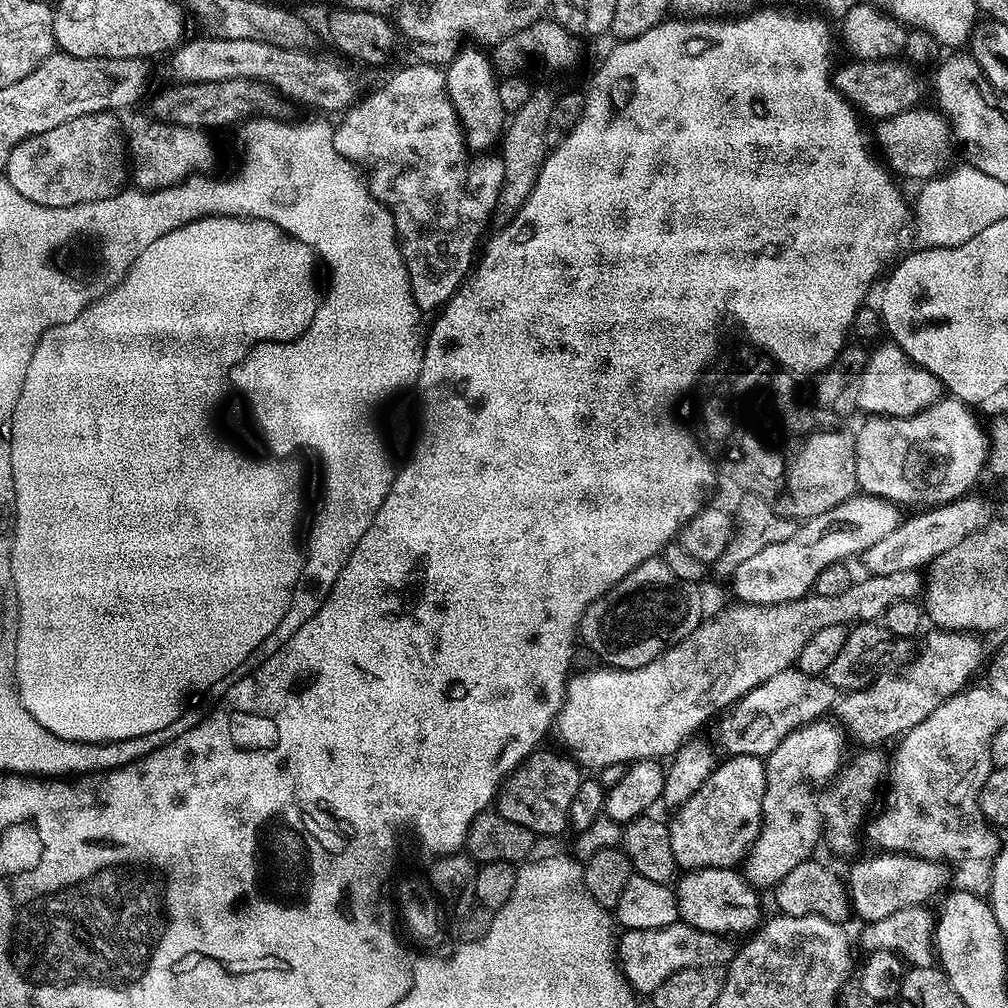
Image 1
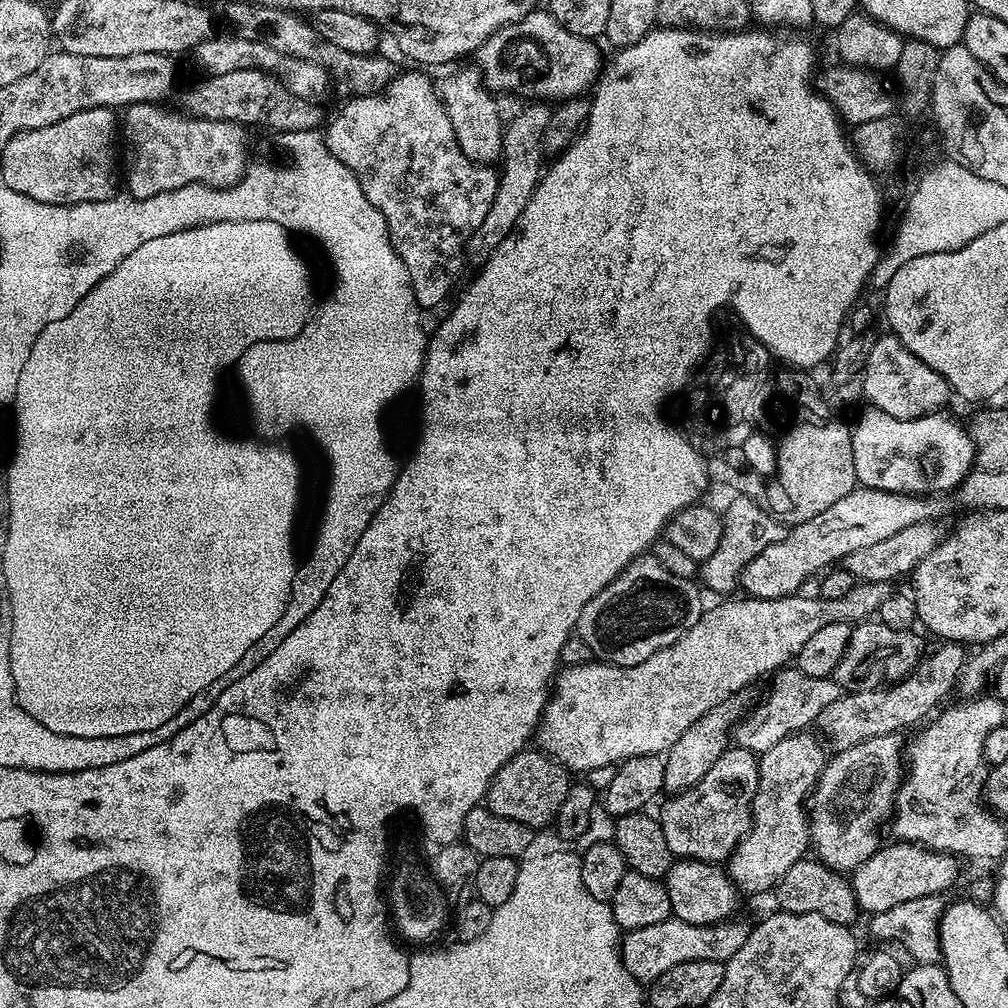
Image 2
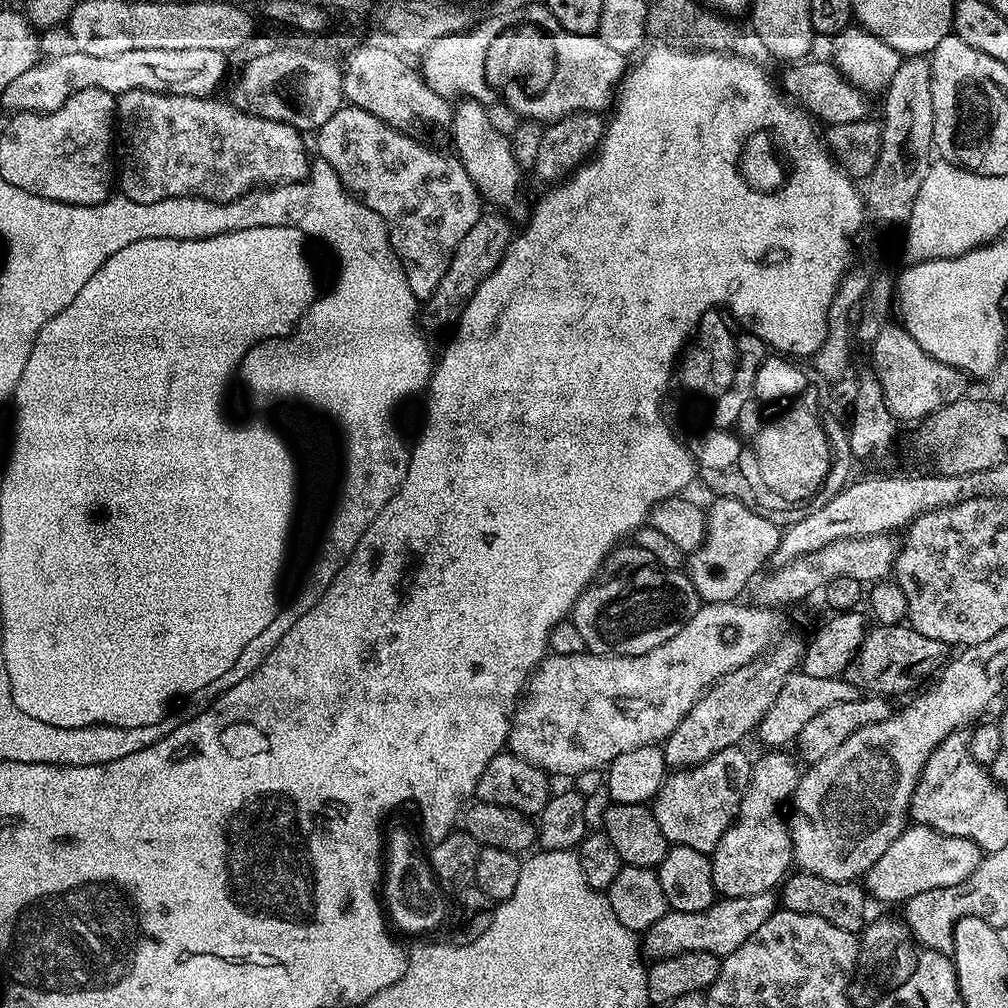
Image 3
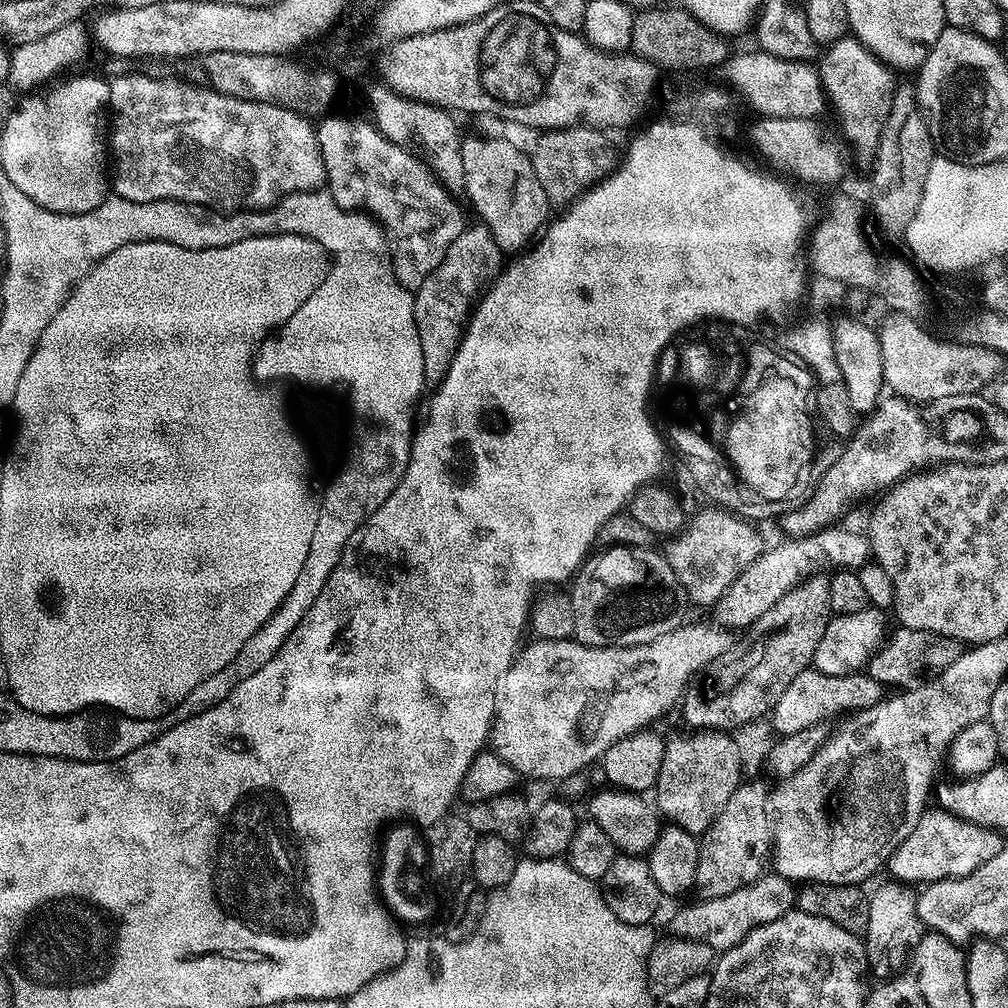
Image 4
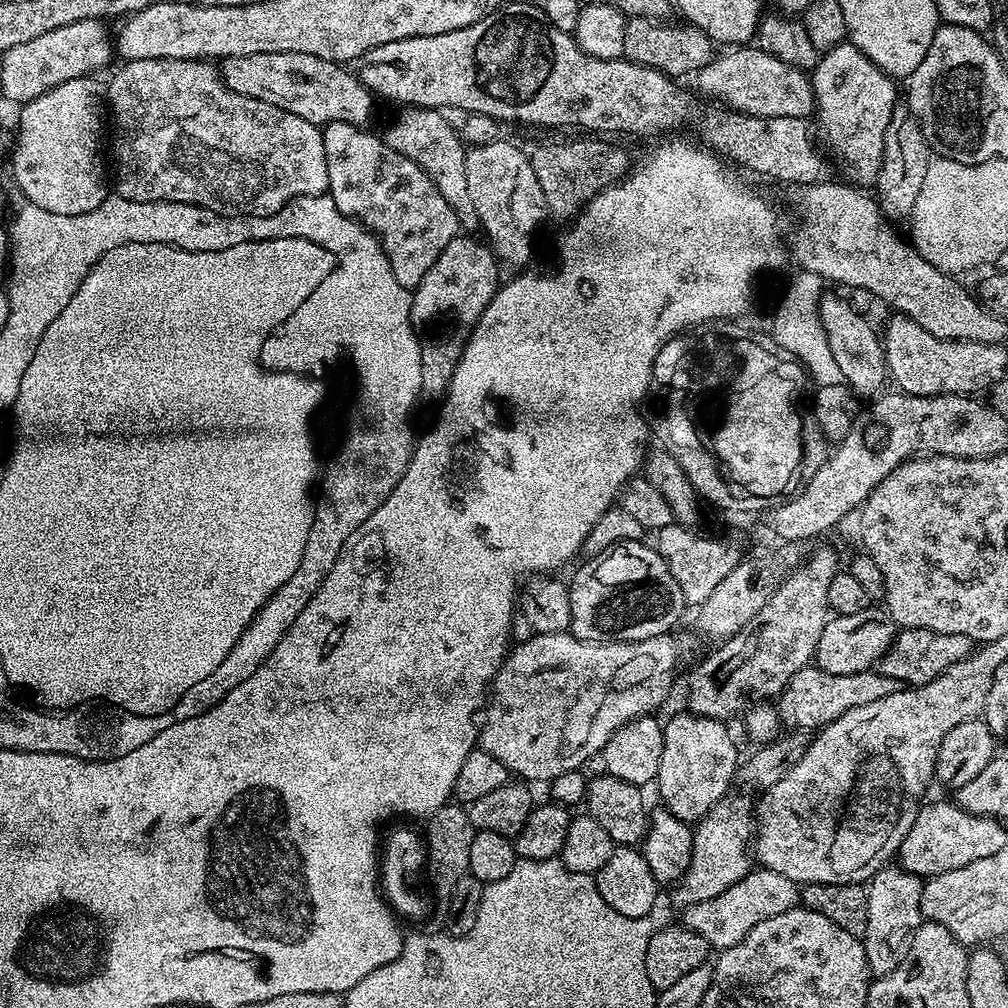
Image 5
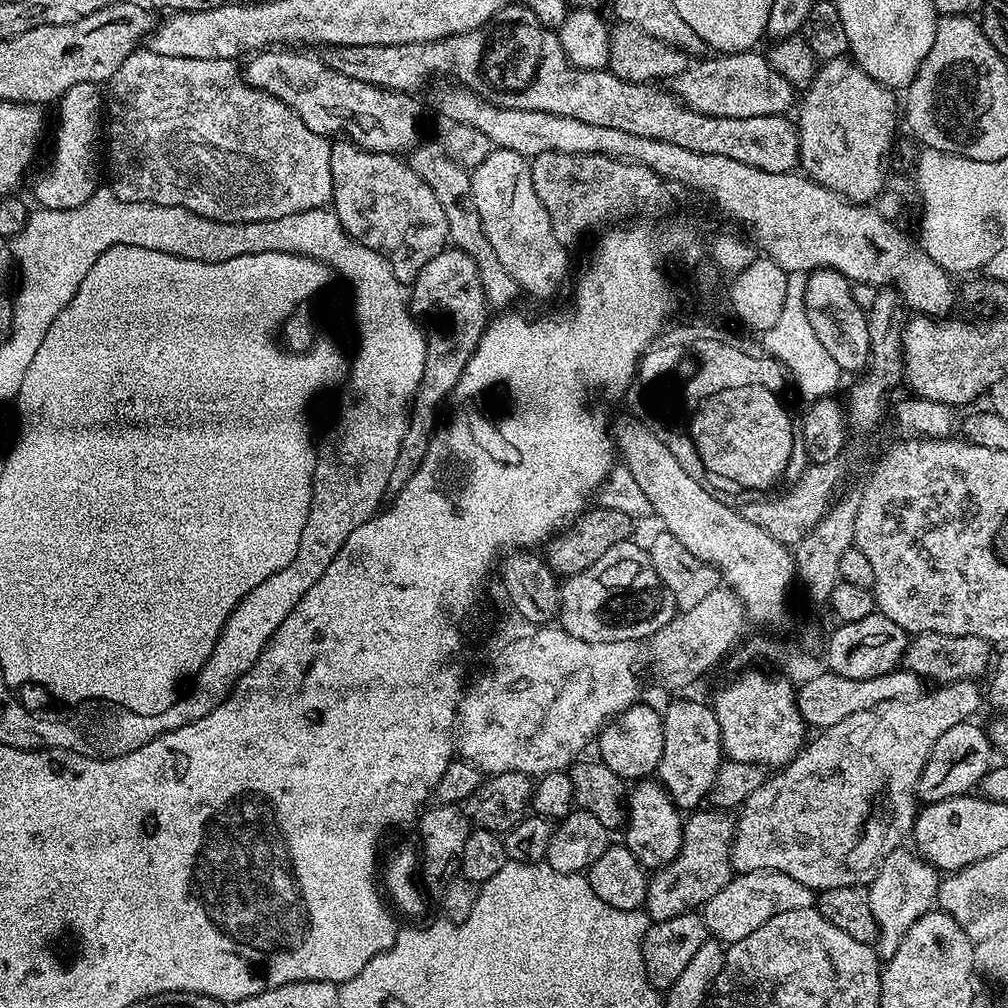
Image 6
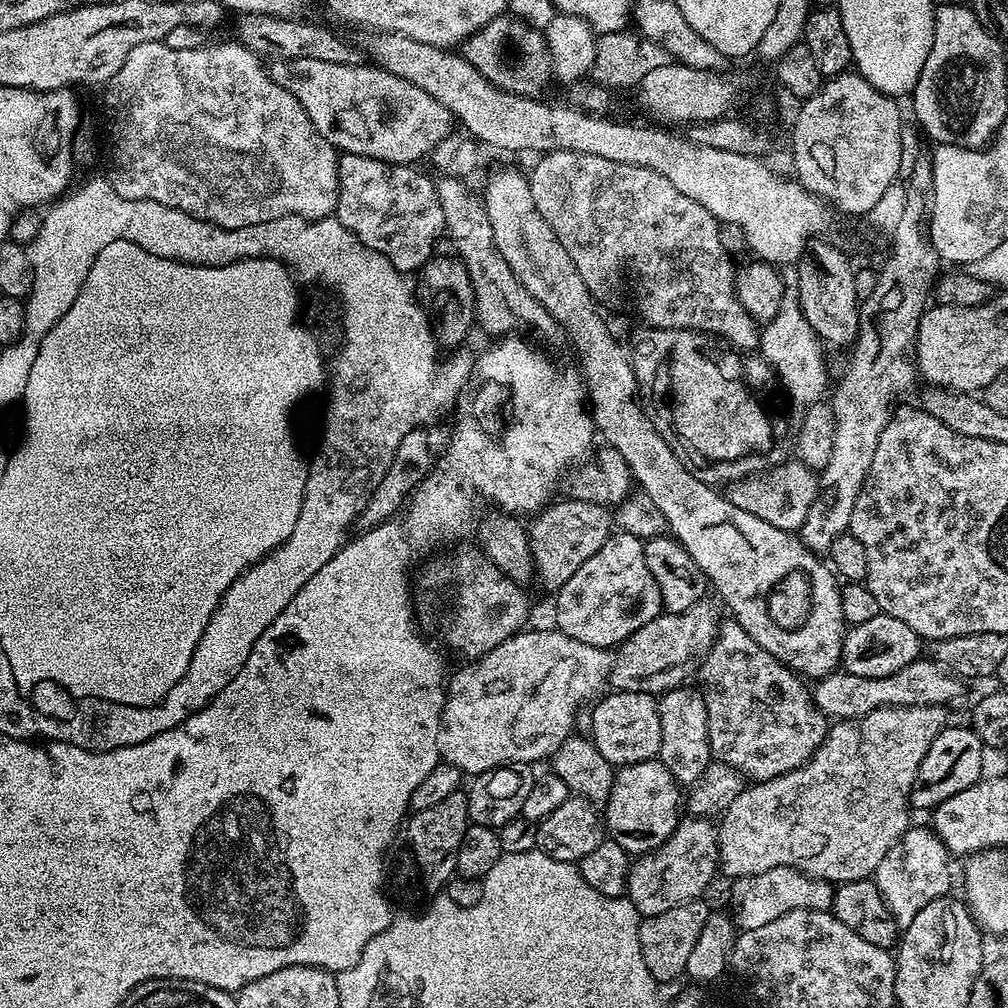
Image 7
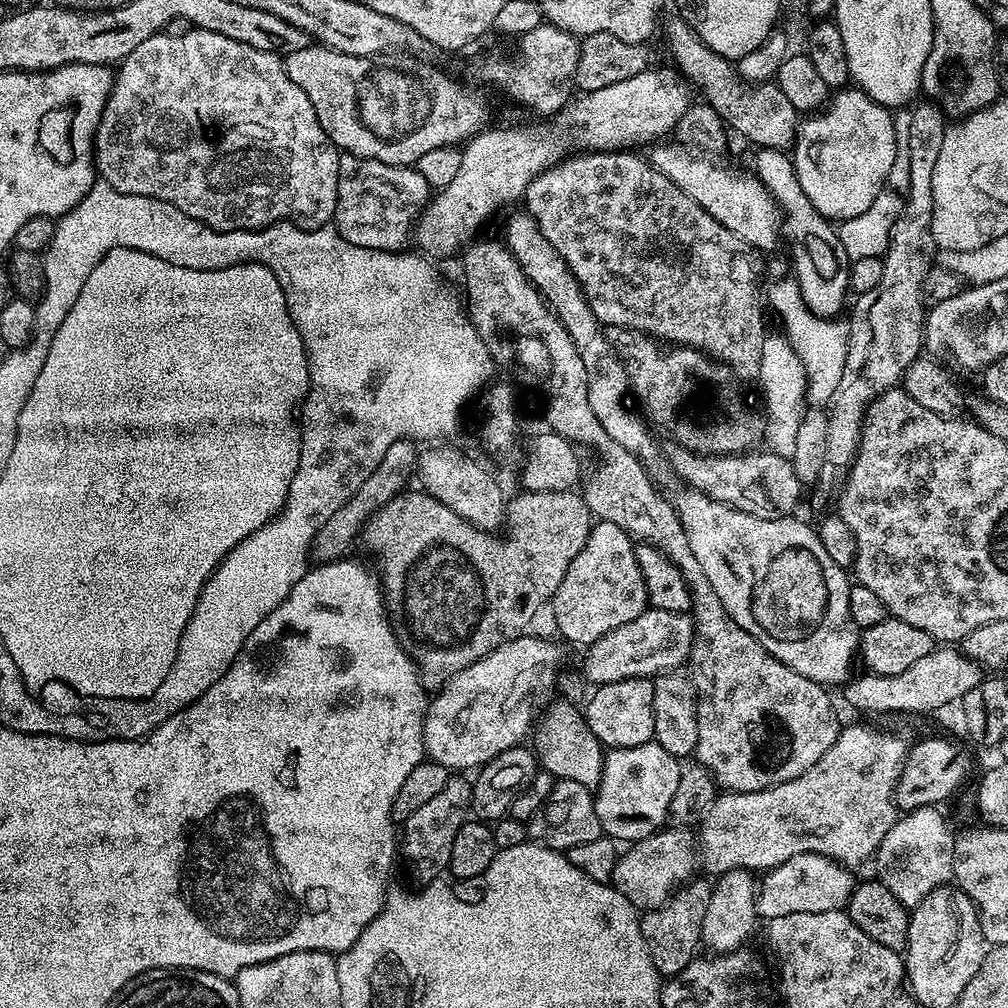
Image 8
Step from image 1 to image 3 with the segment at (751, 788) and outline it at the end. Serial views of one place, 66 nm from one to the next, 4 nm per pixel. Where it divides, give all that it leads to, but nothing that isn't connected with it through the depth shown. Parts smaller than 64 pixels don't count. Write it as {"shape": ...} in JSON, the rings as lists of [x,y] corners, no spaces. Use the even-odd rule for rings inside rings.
{"shape":[[[743,747],[718,750],[706,762],[673,771],[660,787],[650,807],[669,845],[690,846],[705,854],[716,851],[722,834],[740,815],[744,791],[752,782],[752,764]]]}

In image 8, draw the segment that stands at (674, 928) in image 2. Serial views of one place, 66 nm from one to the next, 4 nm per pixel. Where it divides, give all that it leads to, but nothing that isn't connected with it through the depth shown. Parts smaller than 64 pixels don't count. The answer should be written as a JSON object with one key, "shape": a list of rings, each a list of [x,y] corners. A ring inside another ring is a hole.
{"shape":[[[803,852],[777,868],[765,871],[756,893],[756,914],[761,921],[782,918],[795,912],[839,912],[847,909],[848,899],[856,887],[857,877],[851,876],[849,869],[832,859],[831,856]]]}

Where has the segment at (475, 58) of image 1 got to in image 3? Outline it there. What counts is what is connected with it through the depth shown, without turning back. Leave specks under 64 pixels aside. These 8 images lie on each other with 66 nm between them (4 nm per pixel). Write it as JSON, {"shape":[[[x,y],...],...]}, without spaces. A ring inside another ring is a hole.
{"shape":[[[461,99],[452,113],[450,135],[456,139],[455,155],[459,156],[466,174],[476,183],[481,197],[492,203],[491,207],[505,213],[516,212],[520,208],[520,173],[522,167],[516,161],[512,140],[498,134],[490,126],[488,108],[476,100]]]}

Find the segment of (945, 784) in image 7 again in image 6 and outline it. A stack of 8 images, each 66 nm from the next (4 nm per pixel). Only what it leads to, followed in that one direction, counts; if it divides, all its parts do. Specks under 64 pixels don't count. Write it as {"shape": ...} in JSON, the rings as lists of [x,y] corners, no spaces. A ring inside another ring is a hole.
{"shape":[[[965,722],[958,726],[950,726],[950,730],[946,730],[946,734],[942,734],[942,738],[938,738],[938,742],[922,770],[920,781],[916,783],[917,797],[921,801],[933,804],[951,796],[962,796],[971,793],[975,789],[972,787],[975,784],[977,787],[983,781],[984,775],[990,770],[990,765],[993,763],[993,761],[991,762],[992,756],[994,757],[994,749],[988,742],[987,731],[981,725],[979,728],[976,722]]]}

